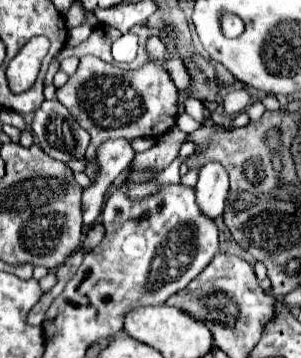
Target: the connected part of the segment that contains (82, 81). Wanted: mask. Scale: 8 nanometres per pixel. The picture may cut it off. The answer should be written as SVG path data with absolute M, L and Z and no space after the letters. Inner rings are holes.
M158 37L148 39L146 45L152 61L144 67L136 71L124 71L98 57L84 57L78 65L78 71L66 81L64 87L56 91L58 101L92 137L86 151L86 161L94 161L96 149L108 139L158 139L176 125L178 89L174 87L166 69L162 69L162 65L158 63L164 57L164 45Z

